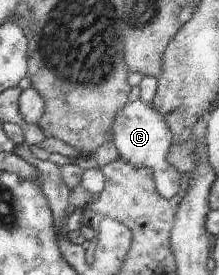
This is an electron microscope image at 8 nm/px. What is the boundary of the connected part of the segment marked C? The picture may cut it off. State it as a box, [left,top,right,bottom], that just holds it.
[112,100,180,198]

